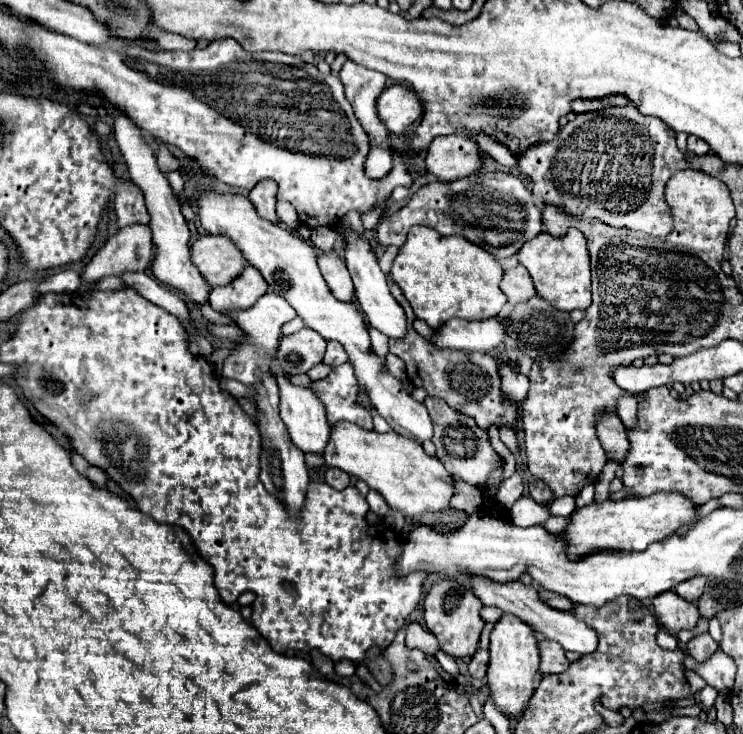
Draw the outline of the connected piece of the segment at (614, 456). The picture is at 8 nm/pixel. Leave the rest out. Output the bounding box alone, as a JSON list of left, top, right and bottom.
[596,410,628,462]

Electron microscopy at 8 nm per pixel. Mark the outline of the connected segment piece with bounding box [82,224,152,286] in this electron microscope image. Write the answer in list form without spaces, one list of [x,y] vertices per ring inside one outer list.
[[[132,224],[120,228],[102,250],[86,264],[82,286],[96,284],[104,276],[120,276],[124,272],[144,272],[152,260],[150,226]]]

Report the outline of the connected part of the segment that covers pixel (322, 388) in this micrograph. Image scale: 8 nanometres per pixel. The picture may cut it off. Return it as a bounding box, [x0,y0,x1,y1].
[314,362,372,430]

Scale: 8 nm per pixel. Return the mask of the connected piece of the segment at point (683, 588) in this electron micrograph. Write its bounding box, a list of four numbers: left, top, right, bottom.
[674,576,706,602]

